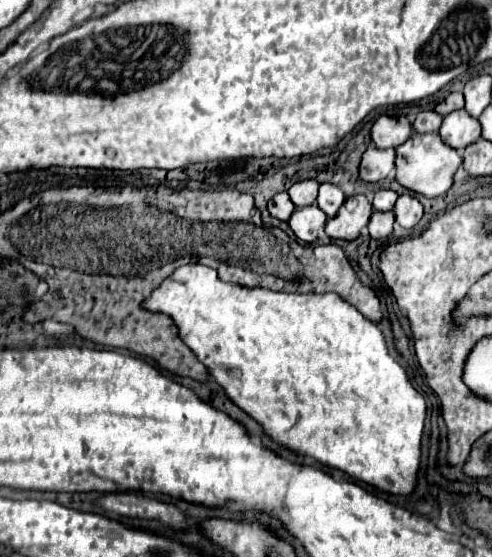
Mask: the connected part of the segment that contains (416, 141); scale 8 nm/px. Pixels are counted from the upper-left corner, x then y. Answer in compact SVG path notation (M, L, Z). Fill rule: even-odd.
M413 132L413 136L397 148L397 182L417 194L423 194L427 198L437 198L453 186L455 172L461 168L461 154L455 148L449 148L441 140L437 132L431 134L419 134Z

